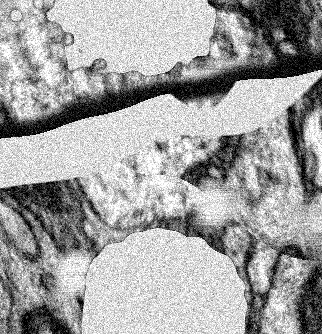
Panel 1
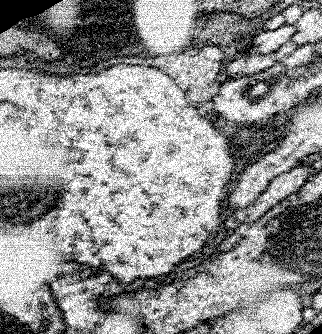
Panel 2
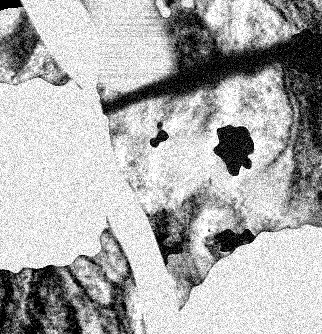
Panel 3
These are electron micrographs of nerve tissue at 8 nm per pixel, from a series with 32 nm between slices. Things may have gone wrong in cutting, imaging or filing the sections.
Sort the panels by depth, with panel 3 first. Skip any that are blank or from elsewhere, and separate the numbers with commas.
3, 2, 1

